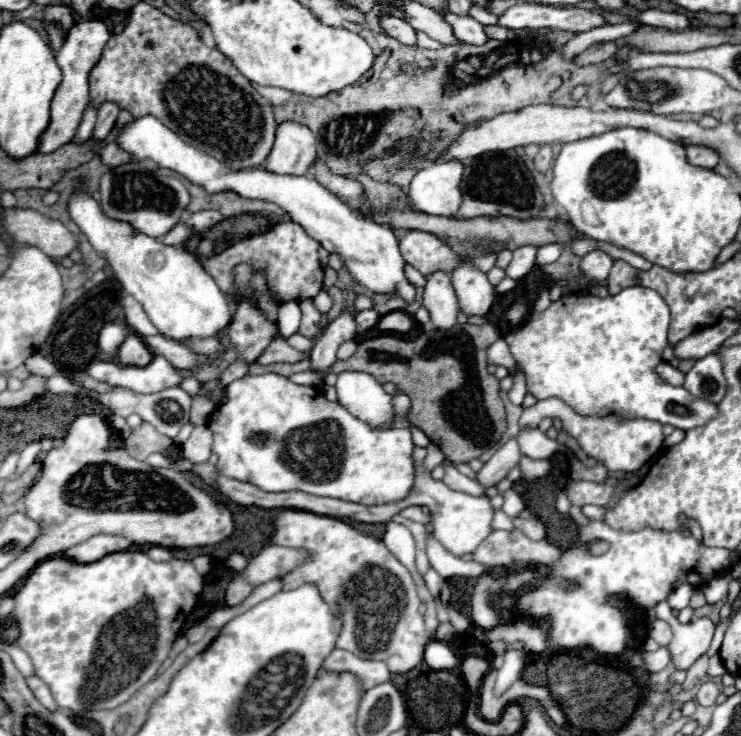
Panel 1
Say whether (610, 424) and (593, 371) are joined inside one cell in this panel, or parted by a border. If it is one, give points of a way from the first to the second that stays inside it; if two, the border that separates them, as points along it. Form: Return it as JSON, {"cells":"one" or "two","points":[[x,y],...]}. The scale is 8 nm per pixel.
{"cells":"two","points":[[537,400],[556,397],[567,402],[581,415],[616,413],[619,417],[647,418],[648,420],[661,422],[663,425]]}

